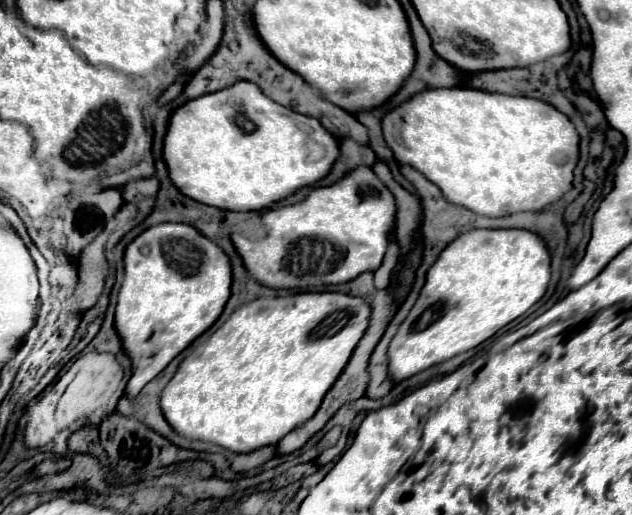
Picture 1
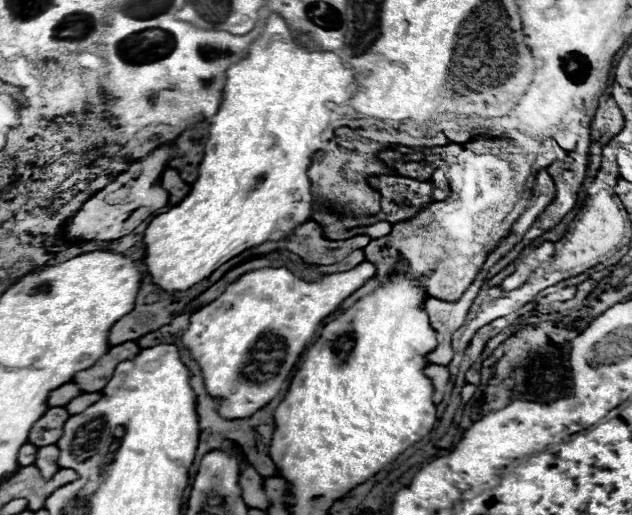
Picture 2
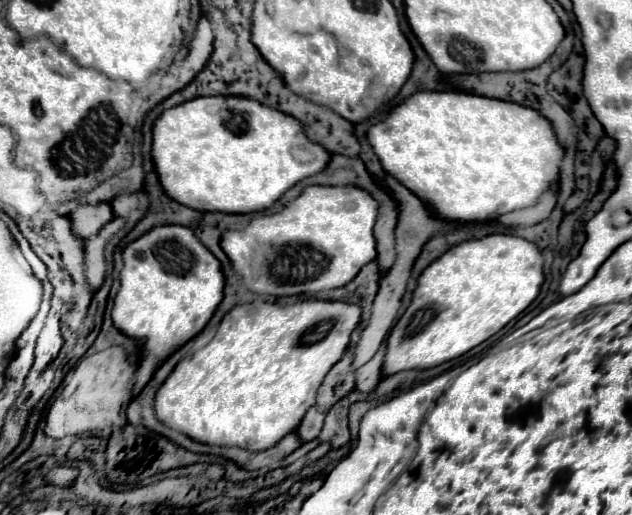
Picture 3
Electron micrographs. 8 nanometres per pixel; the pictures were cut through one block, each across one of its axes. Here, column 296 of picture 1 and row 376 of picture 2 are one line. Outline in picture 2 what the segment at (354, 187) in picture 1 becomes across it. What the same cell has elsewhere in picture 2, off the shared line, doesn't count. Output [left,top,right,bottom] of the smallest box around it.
[182,262,376,420]

